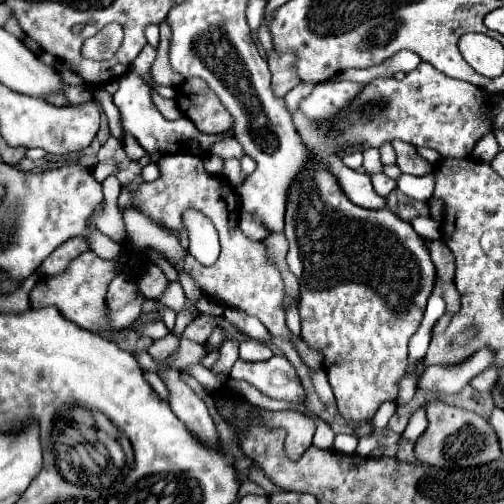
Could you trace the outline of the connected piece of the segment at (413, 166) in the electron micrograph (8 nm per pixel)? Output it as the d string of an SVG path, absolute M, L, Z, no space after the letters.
M392 142L394 150L396 150L396 156L398 156L398 168L404 172L404 174L412 174L412 176L426 176L430 174L434 168L430 162L426 162L414 146L406 144L406 142Z

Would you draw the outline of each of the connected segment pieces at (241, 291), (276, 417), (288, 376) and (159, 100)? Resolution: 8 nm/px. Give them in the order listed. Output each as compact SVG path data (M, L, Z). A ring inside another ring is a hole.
M168 154L162 156L156 164L160 170L160 178L154 182L138 184L134 192L134 204L130 206L146 214L154 224L176 232L180 238L180 246L184 250L188 248L188 238L182 232L182 212L186 208L196 208L204 212L214 222L220 234L220 246L222 246L220 258L212 266L202 266L194 256L186 254L182 260L182 268L192 276L192 280L200 286L200 290L206 292L206 296L218 298L224 306L232 306L250 316L256 316L272 336L288 340L296 348L306 366L322 368L324 358L320 358L320 352L312 350L300 336L294 336L286 326L284 282L274 262L270 262L264 242L254 242L248 236L244 236L244 232L240 230L238 226L240 204L234 188L224 178L210 174L204 168L202 158L192 154ZM258 272L268 272L268 274L258 274Z
M260 410L260 416L268 426L286 428L285 451L292 460L298 460L304 454L304 450L312 446L312 436L316 432L314 418L298 410L280 410L280 412Z
M272 356L264 362L236 360L230 378L246 380L264 396L270 396L274 400L286 400L292 404L302 404L306 400L300 378L284 356Z
M154 94L154 104L156 104L156 108L162 112L162 116L168 118L168 120L176 120L176 118L182 116L182 112L178 110L178 106L176 106L174 100L166 100L166 98Z

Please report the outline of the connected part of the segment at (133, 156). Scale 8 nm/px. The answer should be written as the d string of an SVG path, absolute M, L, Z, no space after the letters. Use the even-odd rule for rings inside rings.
M124 132L122 148L124 148L124 152L126 152L126 156L128 156L130 160L140 160L140 158L144 158L144 156L146 156L146 150L136 142L136 138L128 136L128 132Z

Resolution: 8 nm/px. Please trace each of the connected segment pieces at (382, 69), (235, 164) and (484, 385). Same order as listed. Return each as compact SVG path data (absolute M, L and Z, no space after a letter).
M400 50L392 58L388 58L386 62L380 62L378 66L370 66L364 70L346 70L340 76L336 76L336 80L352 80L352 82L364 82L366 84L366 82L372 82L376 78L390 78L396 72L410 72L420 62L422 60L418 54L412 54L408 50Z
M230 158L230 160L224 160L224 178L234 186L234 188L240 188L244 182L246 182L246 176L242 174L242 168L240 168L240 162L236 158Z
M494 367L487 368L481 372L478 376L474 377L470 384L476 390L482 390L482 392L490 392L494 382L498 380L498 370Z

